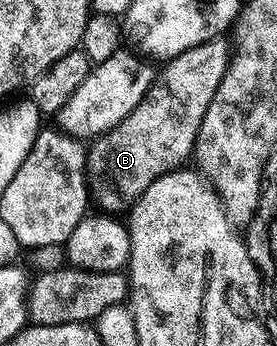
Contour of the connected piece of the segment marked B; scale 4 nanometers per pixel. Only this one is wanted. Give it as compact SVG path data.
M222 36L212 37L211 40L201 43L197 47L189 47L181 55L171 58L158 70L147 94L113 127L108 133L102 133L94 138L87 149L87 167L85 180L92 202L100 205L102 212L107 215L123 215L135 204L135 200L153 184L158 177L166 173L174 173L184 164L183 161L192 156L195 151L195 140L199 134L201 123L205 119L205 111L221 83L227 70L229 60L229 45Z

